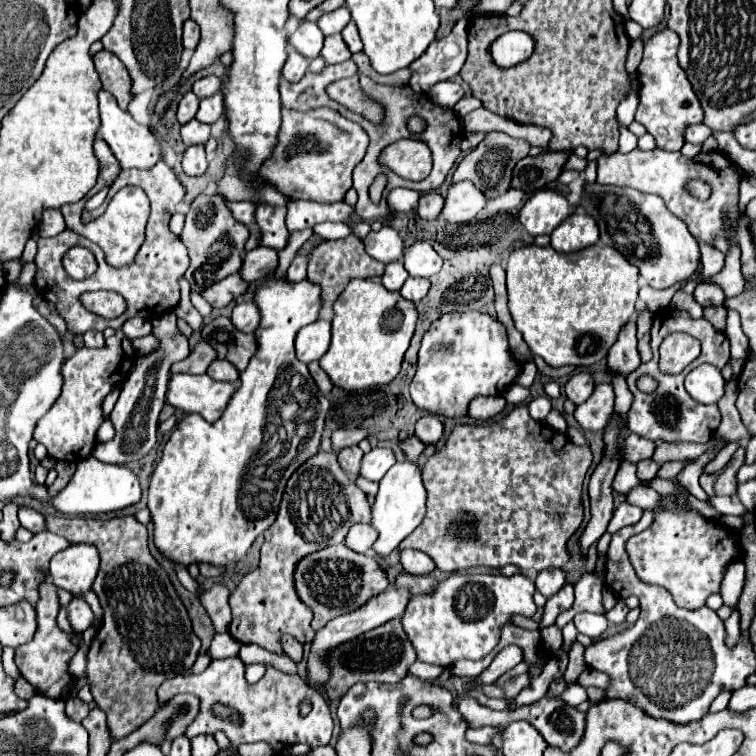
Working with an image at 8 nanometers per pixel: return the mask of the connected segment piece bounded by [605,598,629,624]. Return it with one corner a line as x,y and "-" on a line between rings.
617,600
617,604
605,614
607,616
607,620
609,622
613,622
613,624
621,624
623,620
625,620
625,616
627,616
627,612
629,612
629,608
627,608
627,604
625,604
625,600

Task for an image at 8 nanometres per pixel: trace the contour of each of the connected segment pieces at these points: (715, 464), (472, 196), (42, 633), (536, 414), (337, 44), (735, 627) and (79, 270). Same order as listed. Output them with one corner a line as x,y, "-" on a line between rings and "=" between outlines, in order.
737,442
727,444
727,446
725,446
725,448
723,448
723,450
721,450
721,452
719,452
711,462
709,462
709,464
705,464
703,472
705,472
705,474
715,474
715,472
719,472
719,470
721,470
729,460
731,460
731,456
733,456
733,452
737,450
737,446
739,446
=
469,180
457,182
449,188
443,216
449,222
465,224
465,222
471,222
487,206
487,202
489,198
475,184
469,184
=
41,584
39,588
39,600
33,606
37,612
37,630
33,640
29,644
23,644
15,650
15,664
21,672
21,676
43,696
49,698
63,698
65,690
73,684
73,676
69,674
69,662
77,652
77,646
73,644
71,636
65,634
59,626
57,626
57,612
61,608
59,604
59,596
57,596
57,588
53,584
=
547,396
533,398
527,406
529,406
529,414
531,414
533,420
537,420
537,422
545,422
547,414
551,412
551,400
549,400
=
333,34
329,38
325,38
325,46
321,50
321,56
327,64
339,64
351,58
349,48
345,48
345,42
341,38
341,34
=
733,610
733,614
725,620
725,630
727,630
727,640
729,644
735,644
739,634
741,634
741,628
739,628
739,612
=
73,246
69,252
63,256
63,268
73,280
87,280
97,272
97,262
91,250
83,246

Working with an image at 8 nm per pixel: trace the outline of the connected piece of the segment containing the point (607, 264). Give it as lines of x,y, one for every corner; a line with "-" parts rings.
571,214
551,234
551,246
539,248
535,244
523,246
511,252
507,262
507,290
509,290
509,312
515,320
517,330
535,356
541,356
549,366
591,366
603,360
617,340
621,328
635,314
637,302
637,268
629,260
599,242
599,228
591,216

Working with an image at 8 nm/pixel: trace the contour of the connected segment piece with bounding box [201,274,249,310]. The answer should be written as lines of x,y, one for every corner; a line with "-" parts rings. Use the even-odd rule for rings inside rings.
239,274
227,276
221,282
209,286
201,296
213,306
213,308
225,308
229,302
233,302
235,298
239,298
241,294
245,294
249,288
249,284
245,280
241,280

